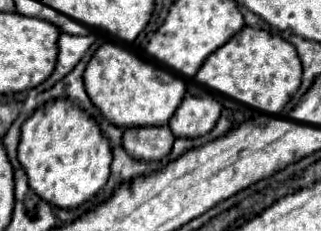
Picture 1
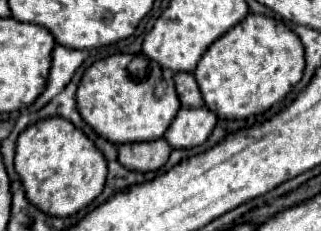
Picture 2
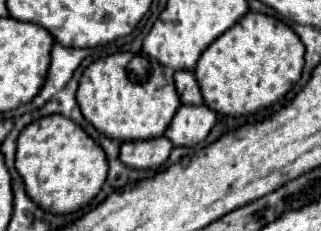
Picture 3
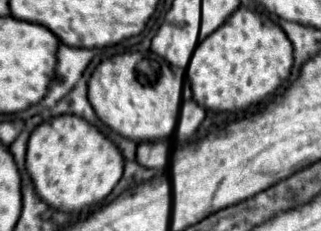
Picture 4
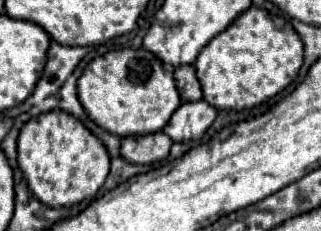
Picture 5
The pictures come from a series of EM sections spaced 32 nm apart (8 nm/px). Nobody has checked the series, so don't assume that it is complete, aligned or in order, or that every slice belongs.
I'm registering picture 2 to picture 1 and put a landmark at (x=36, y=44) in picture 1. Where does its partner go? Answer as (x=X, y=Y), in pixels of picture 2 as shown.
(x=32, y=55)

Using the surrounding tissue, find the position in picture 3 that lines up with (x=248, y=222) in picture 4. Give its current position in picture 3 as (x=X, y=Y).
(x=259, y=224)

